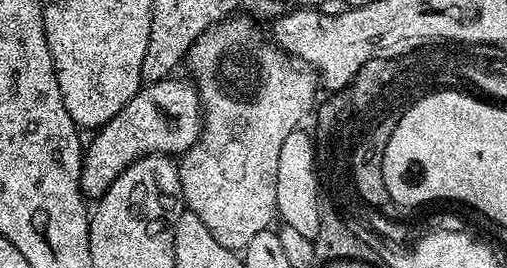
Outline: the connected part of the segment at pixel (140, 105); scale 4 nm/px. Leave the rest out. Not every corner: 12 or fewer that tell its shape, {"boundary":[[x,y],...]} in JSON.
{"boundary":[[191,81],[143,83],[91,135],[81,192],[149,154],[183,156],[204,115]]}

